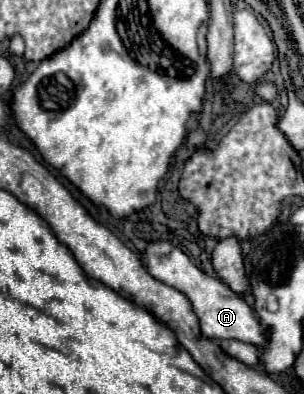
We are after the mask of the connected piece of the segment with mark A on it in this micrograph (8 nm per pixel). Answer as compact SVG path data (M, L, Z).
M153 241L147 245L147 249L143 253L143 263L145 263L147 271L157 281L163 281L163 283L175 287L177 291L181 291L183 295L187 295L187 299L191 301L191 307L199 319L203 337L207 337L207 339L237 339L237 341L253 343L259 347L265 345L267 333L259 325L259 319L255 317L253 309L243 301L243 297L235 295L219 279L205 275L199 267L195 267L191 263L191 259L179 247L175 247L169 241Z

